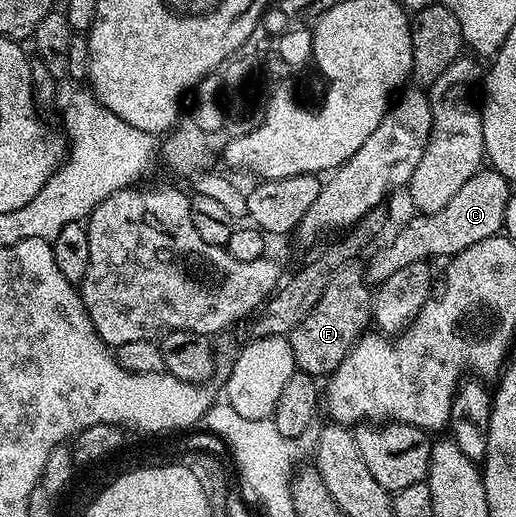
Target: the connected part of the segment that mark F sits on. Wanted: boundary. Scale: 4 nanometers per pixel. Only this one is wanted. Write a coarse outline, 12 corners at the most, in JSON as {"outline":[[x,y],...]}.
{"outline":[[360,267],[340,268],[287,337],[297,368],[328,378],[371,324]]}

